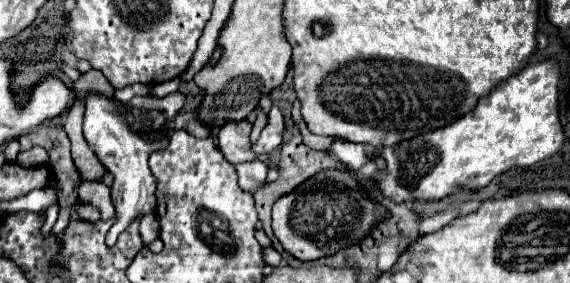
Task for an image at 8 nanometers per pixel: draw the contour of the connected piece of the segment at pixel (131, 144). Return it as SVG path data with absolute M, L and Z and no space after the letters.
M86 92L80 102L84 104L84 138L114 176L112 202L116 208L116 222L105 239L112 248L118 234L122 234L136 218L152 214L156 208L156 178L148 168L148 158L152 152L168 146L174 118L184 108L186 96L174 92L162 98L146 96L132 98L132 102L118 102L98 92Z

